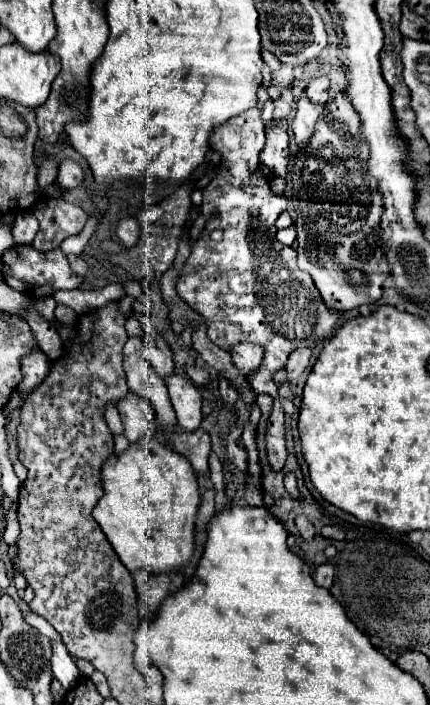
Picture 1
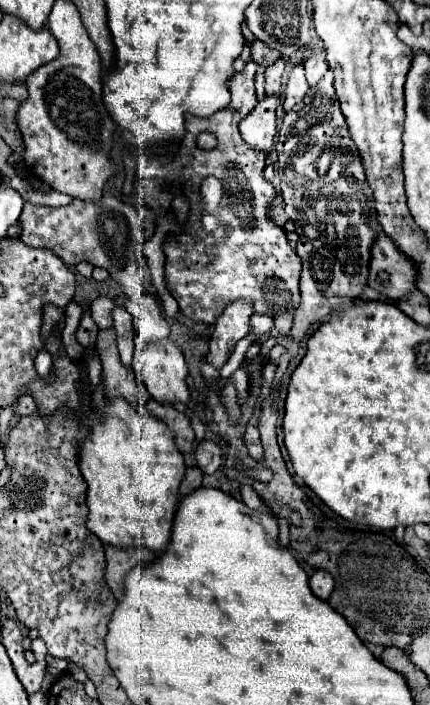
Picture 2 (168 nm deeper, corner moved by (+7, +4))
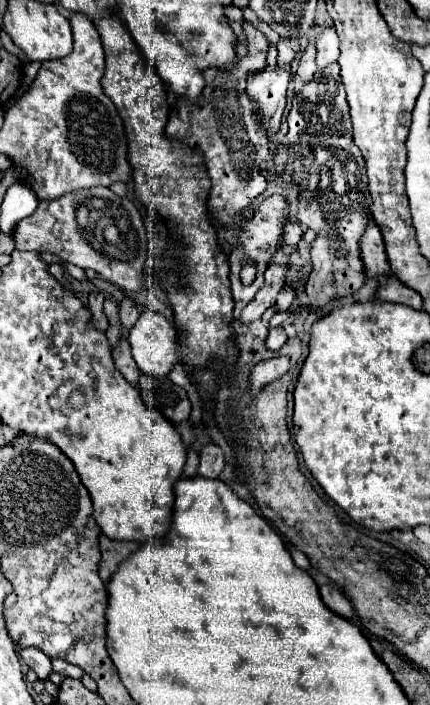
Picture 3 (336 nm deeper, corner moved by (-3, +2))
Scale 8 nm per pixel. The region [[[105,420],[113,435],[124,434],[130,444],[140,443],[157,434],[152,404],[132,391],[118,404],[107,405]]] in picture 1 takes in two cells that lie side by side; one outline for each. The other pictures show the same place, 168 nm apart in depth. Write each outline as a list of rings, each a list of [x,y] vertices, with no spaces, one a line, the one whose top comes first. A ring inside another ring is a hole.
[[[129,391],[128,395],[115,404],[124,427],[124,436],[131,443],[140,443],[157,434],[155,412],[146,398]]]
[[[108,404],[107,409],[105,411],[105,420],[106,424],[110,428],[110,431],[113,435],[123,435],[124,427],[122,420],[120,418],[120,414],[118,414],[118,410],[115,404]]]

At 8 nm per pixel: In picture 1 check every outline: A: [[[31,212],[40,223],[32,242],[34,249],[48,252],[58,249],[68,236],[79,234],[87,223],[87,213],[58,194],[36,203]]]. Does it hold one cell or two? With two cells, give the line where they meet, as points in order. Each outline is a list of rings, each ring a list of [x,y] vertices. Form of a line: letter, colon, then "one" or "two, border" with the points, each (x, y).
A: one

